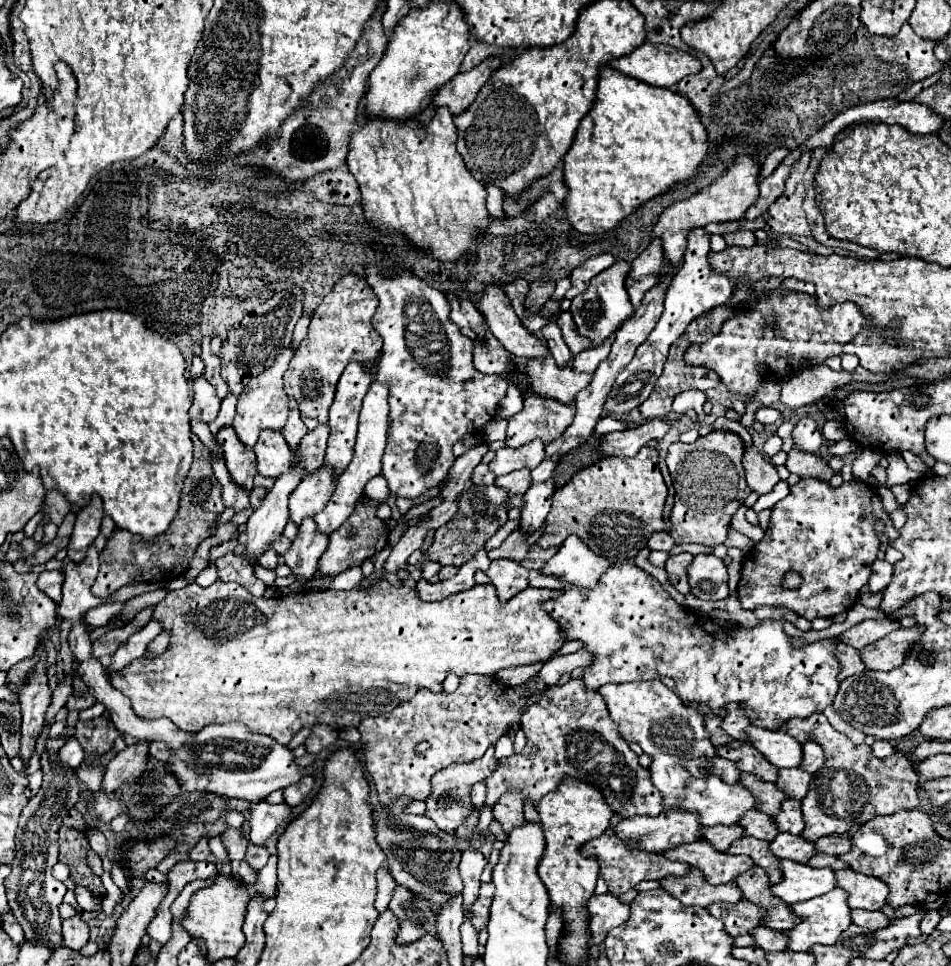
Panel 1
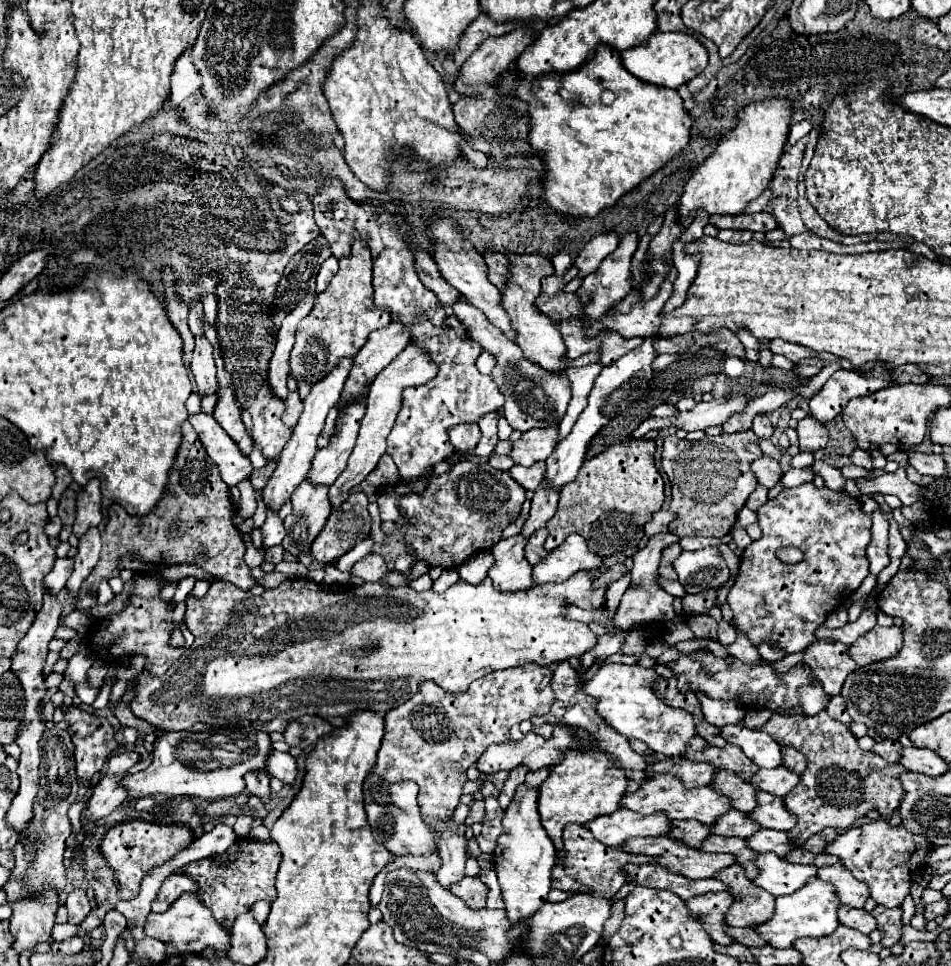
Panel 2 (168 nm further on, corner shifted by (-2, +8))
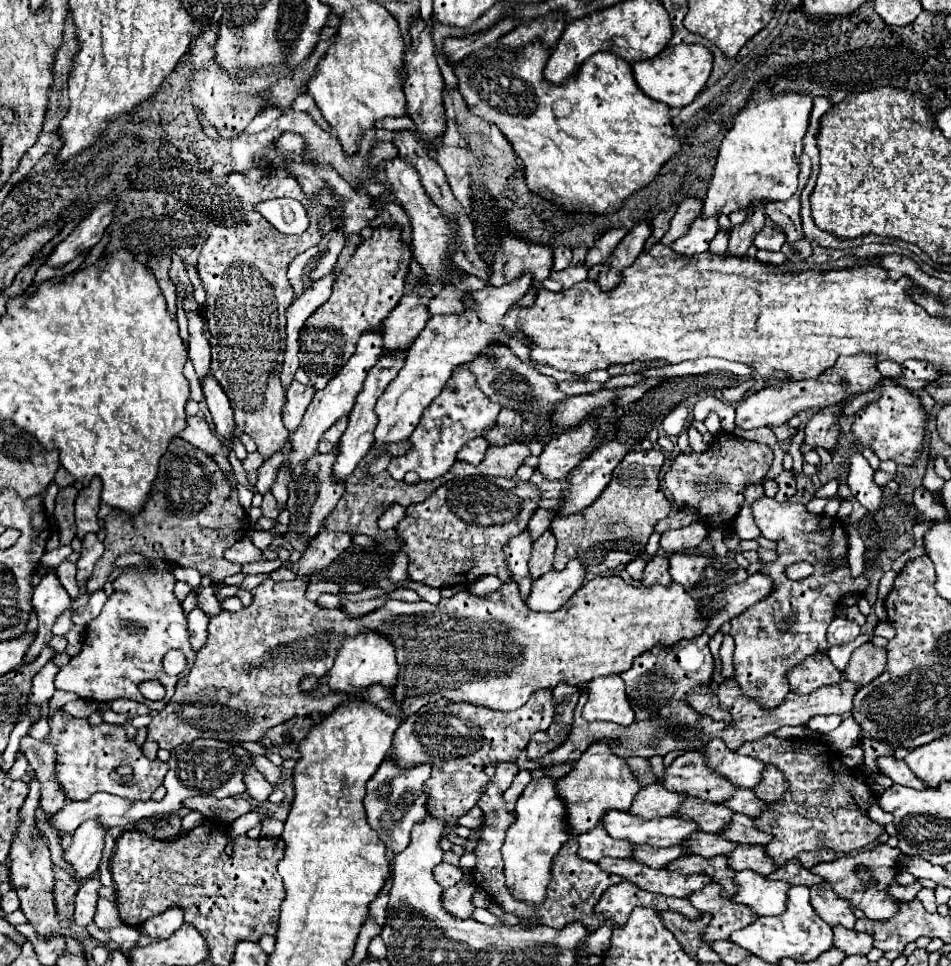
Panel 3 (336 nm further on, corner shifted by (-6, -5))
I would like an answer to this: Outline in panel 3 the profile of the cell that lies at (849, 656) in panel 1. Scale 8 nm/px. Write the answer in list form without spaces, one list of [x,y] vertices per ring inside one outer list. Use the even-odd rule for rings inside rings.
[[[817,652],[807,656],[801,664],[797,664],[789,672],[791,692],[797,692],[797,694],[809,694],[821,686],[841,684],[843,680],[845,680],[845,674],[833,666],[827,652]]]

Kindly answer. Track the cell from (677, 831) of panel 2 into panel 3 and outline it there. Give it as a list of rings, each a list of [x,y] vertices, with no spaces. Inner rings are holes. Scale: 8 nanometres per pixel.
[[[677,844],[671,848],[633,848],[633,858],[651,866],[651,868],[665,868],[667,864],[671,864],[673,860],[677,860],[679,856],[687,856],[687,846],[685,844]]]

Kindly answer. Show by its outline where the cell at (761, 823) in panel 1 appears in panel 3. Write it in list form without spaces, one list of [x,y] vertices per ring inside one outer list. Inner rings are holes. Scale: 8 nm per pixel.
[[[695,832],[685,846],[691,854],[699,854],[703,858],[717,856],[717,854],[731,854],[731,850],[737,848],[737,844],[731,844],[731,840],[723,838],[721,834],[709,834],[709,832]]]

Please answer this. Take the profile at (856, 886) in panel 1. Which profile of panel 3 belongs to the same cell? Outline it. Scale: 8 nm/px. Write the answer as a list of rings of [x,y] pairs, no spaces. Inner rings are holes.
[[[821,882],[811,886],[811,904],[815,908],[815,912],[831,926],[845,926],[845,928],[853,928],[855,924],[855,906],[849,900],[839,900],[839,896],[835,896],[835,892],[831,892],[831,884]]]

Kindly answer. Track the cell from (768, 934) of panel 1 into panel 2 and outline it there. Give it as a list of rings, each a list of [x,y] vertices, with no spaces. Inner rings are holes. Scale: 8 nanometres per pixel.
[[[727,927],[725,931],[733,941],[745,945],[745,947],[763,947],[763,939],[759,939],[759,935],[755,933],[755,929],[751,927],[743,927],[743,929],[735,929],[735,927]]]

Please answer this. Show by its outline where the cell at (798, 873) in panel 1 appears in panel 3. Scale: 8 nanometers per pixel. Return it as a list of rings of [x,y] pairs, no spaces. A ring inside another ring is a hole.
[[[741,870],[735,876],[735,882],[739,884],[739,892],[733,900],[751,906],[759,916],[779,916],[783,914],[783,908],[787,908],[787,888],[791,888],[791,884],[769,880],[751,870]]]

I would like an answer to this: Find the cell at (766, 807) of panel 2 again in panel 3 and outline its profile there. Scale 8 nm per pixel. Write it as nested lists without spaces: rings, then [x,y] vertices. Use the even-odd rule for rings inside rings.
[[[735,814],[731,820],[731,826],[721,834],[731,842],[737,844],[769,844],[771,836],[767,836],[767,832],[759,832],[759,828],[755,828],[755,818],[751,816],[743,816],[743,814]]]

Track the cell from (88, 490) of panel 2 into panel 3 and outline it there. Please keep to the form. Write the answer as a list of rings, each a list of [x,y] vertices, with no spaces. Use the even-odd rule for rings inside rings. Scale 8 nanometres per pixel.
[[[93,478],[87,488],[83,488],[75,500],[75,518],[77,518],[77,538],[83,540],[89,532],[99,532],[97,512],[101,504],[101,480]]]

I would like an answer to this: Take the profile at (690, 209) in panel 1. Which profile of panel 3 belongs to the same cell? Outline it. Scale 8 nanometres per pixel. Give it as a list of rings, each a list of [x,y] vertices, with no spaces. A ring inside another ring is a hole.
[[[759,84],[757,90],[759,92],[753,94],[753,100],[739,112],[733,128],[723,138],[713,178],[707,186],[701,218],[719,216],[721,212],[739,212],[755,202],[787,200],[797,192],[799,156],[813,100],[793,92],[775,96],[763,84]]]

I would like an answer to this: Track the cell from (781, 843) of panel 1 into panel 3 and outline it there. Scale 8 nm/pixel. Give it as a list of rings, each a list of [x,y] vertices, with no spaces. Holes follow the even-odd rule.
[[[739,844],[731,854],[729,854],[729,866],[739,870],[755,870],[763,876],[775,872],[775,864],[767,860],[767,852],[763,852],[763,846],[751,846],[751,844]]]

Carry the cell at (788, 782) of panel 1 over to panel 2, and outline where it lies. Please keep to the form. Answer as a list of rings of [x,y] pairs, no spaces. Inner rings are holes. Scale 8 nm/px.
[[[773,767],[773,769],[759,769],[749,783],[757,791],[767,791],[771,795],[787,795],[789,791],[795,789],[795,783],[799,783],[799,775],[785,771],[785,767]]]

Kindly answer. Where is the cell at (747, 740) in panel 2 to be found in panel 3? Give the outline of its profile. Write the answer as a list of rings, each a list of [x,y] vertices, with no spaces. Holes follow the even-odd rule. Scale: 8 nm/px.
[[[713,738],[705,750],[707,764],[719,772],[723,778],[739,788],[755,788],[763,774],[763,760],[753,760],[753,756],[741,756],[729,750],[723,740]]]

